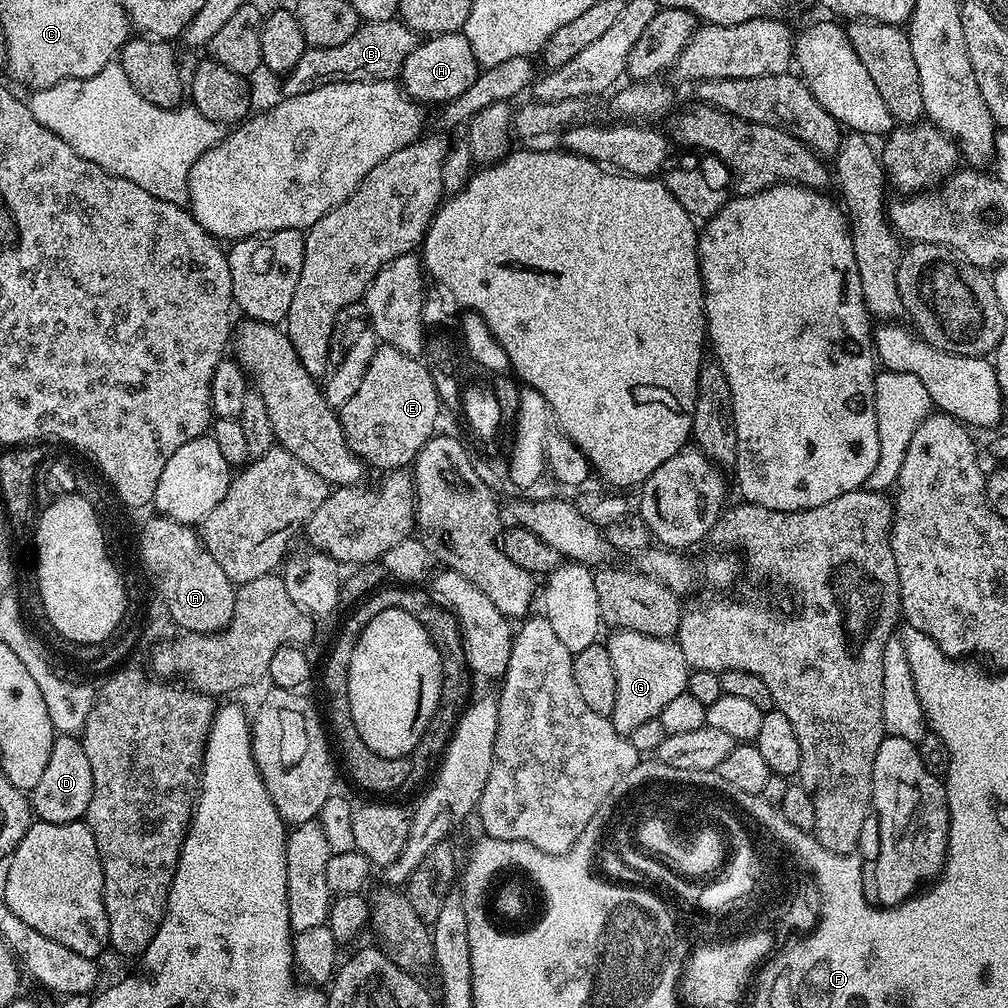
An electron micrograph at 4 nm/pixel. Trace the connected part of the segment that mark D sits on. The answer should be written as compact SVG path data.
M57 735L50 746L50 759L38 786L30 793L30 807L36 820L65 824L84 820L88 814L90 798L94 794L94 774L90 774L90 761L86 758L84 741L79 735Z

